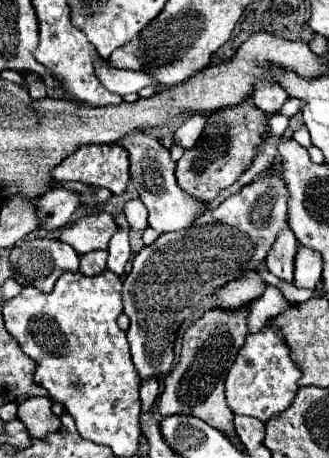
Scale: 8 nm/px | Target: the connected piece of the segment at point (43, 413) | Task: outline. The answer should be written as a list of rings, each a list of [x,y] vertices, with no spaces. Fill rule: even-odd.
[[[30,397],[18,407],[18,419],[26,425],[30,437],[46,437],[60,429],[60,419],[52,413],[52,401],[48,397]]]

